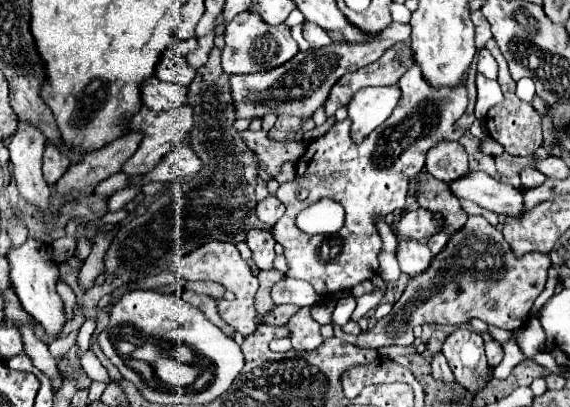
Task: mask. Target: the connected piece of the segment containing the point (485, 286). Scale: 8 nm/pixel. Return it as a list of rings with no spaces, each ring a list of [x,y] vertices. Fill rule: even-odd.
[[[469,216],[467,224],[455,232],[441,254],[437,254],[429,266],[429,270],[417,278],[411,278],[409,286],[405,288],[403,296],[393,304],[393,312],[373,326],[369,332],[361,332],[355,340],[357,348],[381,348],[381,346],[411,346],[413,344],[413,328],[423,324],[451,324],[459,326],[471,318],[479,318],[485,324],[503,328],[503,330],[519,330],[527,324],[531,306],[535,298],[545,290],[547,284],[547,268],[551,260],[545,254],[525,254],[523,258],[515,258],[509,252],[509,244],[505,242],[503,234],[491,226],[483,216]]]

